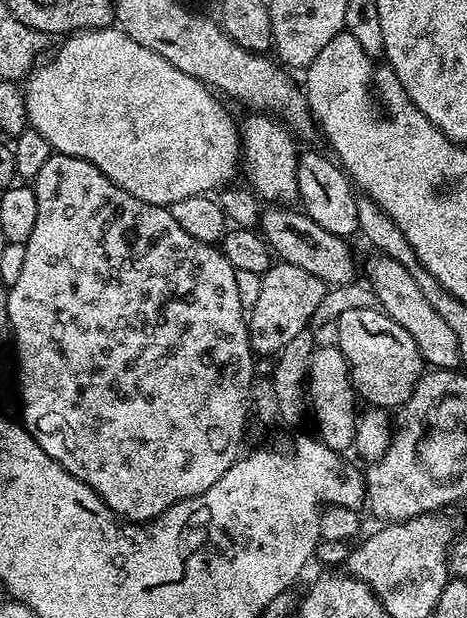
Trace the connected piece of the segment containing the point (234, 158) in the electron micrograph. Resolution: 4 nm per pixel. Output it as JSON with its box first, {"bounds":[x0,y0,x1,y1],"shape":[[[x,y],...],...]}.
{"bounds":[25,26,241,206],"shape":[[[118,26],[106,28],[92,28],[86,32],[77,32],[66,37],[67,40],[55,52],[52,60],[44,59],[38,66],[32,68],[31,75],[26,77],[25,110],[27,111],[27,123],[37,130],[45,142],[49,142],[52,153],[60,156],[72,156],[88,160],[105,178],[112,180],[121,190],[133,194],[133,198],[141,198],[141,202],[150,204],[162,204],[169,206],[173,202],[181,202],[181,198],[190,196],[202,196],[222,190],[232,183],[235,175],[241,172],[241,128],[233,117],[227,113],[227,108],[222,104],[220,97],[210,87],[189,74],[182,73],[176,66],[166,61],[161,54],[154,53],[148,47],[135,42],[129,34]]]}

